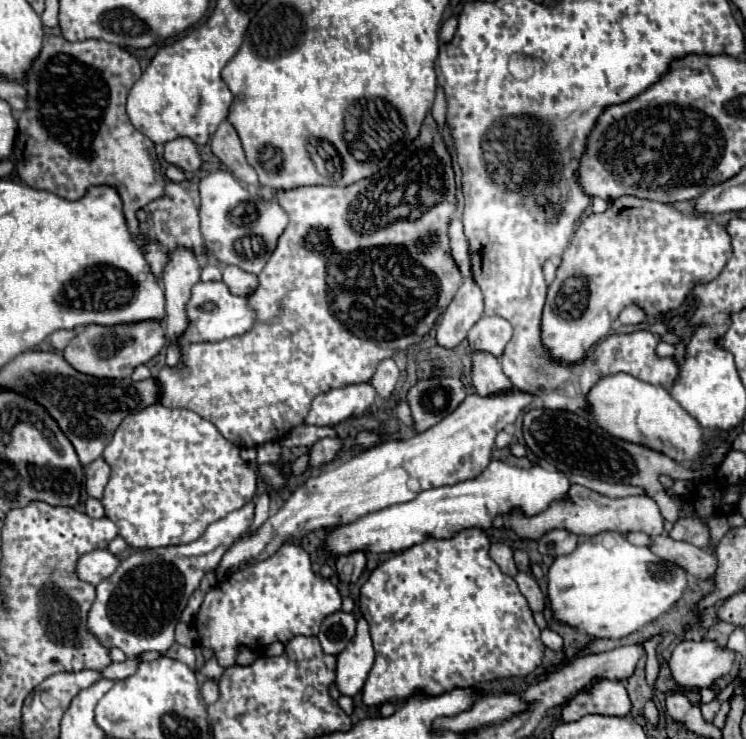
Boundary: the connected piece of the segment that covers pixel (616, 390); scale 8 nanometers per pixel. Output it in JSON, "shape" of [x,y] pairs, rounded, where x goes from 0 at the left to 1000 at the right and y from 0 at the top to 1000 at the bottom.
{"shape":[[[843,505],[811,507],[792,524],[784,543],[792,564],[830,594],[867,602],[910,627],[929,627],[945,610],[940,575],[886,521],[865,518]]]}

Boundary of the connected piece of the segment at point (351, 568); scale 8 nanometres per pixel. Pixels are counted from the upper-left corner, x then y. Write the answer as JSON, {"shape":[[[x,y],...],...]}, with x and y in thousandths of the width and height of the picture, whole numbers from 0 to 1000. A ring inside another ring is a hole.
{"shape":[[[476,746],[476,748],[468,748],[468,751],[457,751],[452,754],[452,778],[454,778],[454,786],[457,789],[476,789],[487,770],[489,770],[489,748],[487,746]]]}

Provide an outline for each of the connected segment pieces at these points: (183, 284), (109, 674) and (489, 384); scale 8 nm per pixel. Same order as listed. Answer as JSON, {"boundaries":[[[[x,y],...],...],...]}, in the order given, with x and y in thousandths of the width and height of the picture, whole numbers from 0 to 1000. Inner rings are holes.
{"boundaries":[[[[237,334],[227,342],[227,353],[218,364],[216,380],[221,388],[221,451],[235,459],[251,445],[251,426],[248,413],[256,399],[256,388],[267,383],[269,361],[264,356],[261,342],[256,342],[251,334]]],[[[170,892],[170,894],[165,894],[165,897],[149,897],[146,903],[141,903],[138,908],[135,908],[135,916],[141,916],[141,919],[154,919],[154,922],[160,922],[160,919],[170,919],[173,913],[178,913],[178,908],[184,905],[184,892]]],[[[650,475],[631,478],[631,513],[642,535],[658,535],[664,529],[680,529],[688,524],[677,510],[669,486]]]]}

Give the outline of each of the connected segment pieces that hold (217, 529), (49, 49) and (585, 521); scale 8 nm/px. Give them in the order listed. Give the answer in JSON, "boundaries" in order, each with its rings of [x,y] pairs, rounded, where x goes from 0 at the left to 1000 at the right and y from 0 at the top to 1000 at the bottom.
{"boundaries":[[[[334,678],[328,686],[310,691],[304,700],[283,708],[277,719],[259,735],[184,746],[162,756],[157,770],[160,783],[146,781],[130,792],[130,808],[117,832],[119,857],[130,862],[138,876],[157,876],[170,889],[181,889],[192,881],[210,881],[218,886],[235,870],[232,851],[251,819],[251,811],[267,794],[272,778],[294,765],[299,748],[334,719],[334,710],[339,708],[339,691],[342,681]]],[[[79,47],[66,50],[34,101],[36,145],[25,158],[25,180],[20,188],[23,237],[39,253],[63,256],[87,269],[106,269],[125,250],[149,250],[165,269],[165,286],[176,315],[184,315],[186,302],[181,286],[216,267],[221,256],[221,240],[213,231],[213,212],[205,191],[186,180],[168,153],[170,126],[186,104],[189,91],[184,77],[160,61],[130,53],[92,58]]],[[[768,654],[768,659],[763,659],[763,675],[757,675],[757,681],[739,681],[731,691],[725,691],[725,697],[712,697],[712,700],[698,697],[698,691],[688,689],[680,697],[680,713],[693,727],[717,729],[717,732],[725,729],[739,716],[757,716],[757,719],[768,719],[771,724],[784,724],[784,727],[800,724],[806,719],[824,719],[832,724],[843,719],[859,719],[867,724],[883,724],[889,721],[889,700],[883,694],[881,681],[865,670],[819,675],[782,656]]]]}

